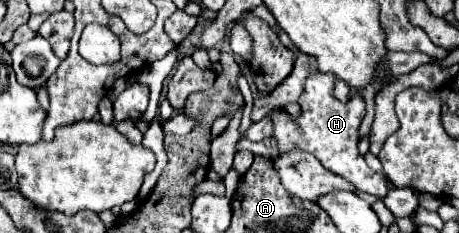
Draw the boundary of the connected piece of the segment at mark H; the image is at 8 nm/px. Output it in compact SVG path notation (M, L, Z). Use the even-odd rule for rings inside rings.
M311 73L307 77L307 81L303 85L303 93L299 97L301 115L291 117L283 109L271 113L273 137L275 137L277 147L279 147L279 157L291 153L293 149L311 153L323 163L325 169L329 169L335 175L345 177L347 181L357 185L359 191L371 193L371 195L377 195L383 199L387 195L385 177L375 173L373 169L369 169L369 165L365 163L365 159L359 155L359 149L357 149L359 125L365 117L365 101L363 101L361 93L355 91L347 103L341 103L339 99L335 99L331 95L333 81L335 81L335 77L331 77L331 73L329 75Z

